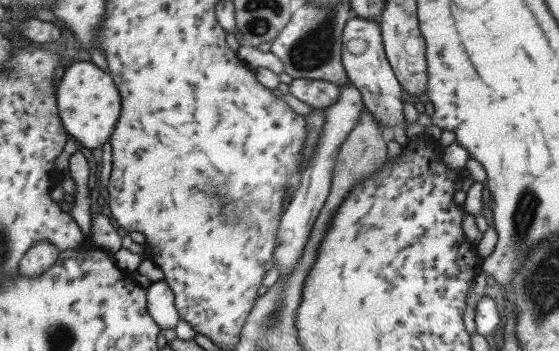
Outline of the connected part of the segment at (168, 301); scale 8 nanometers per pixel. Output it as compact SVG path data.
M163 280L153 281L145 289L146 311L160 329L173 329L179 319L174 307L174 296Z

